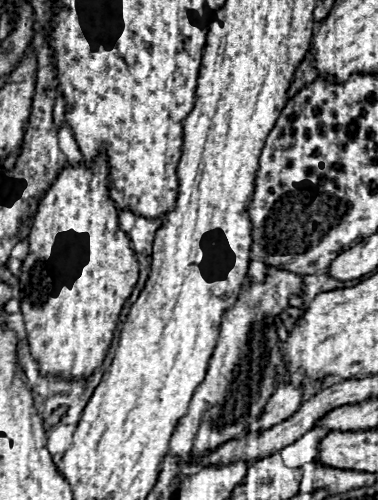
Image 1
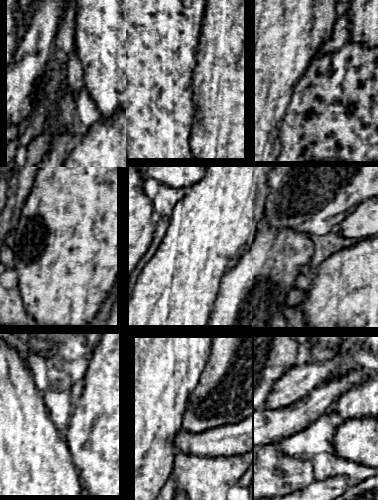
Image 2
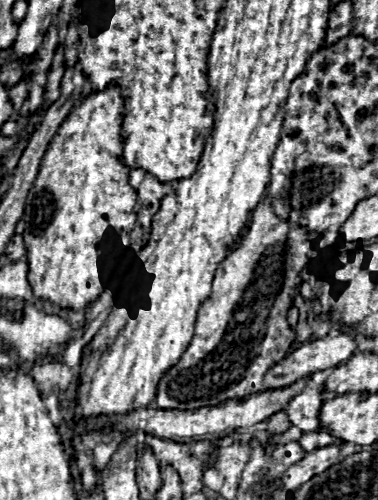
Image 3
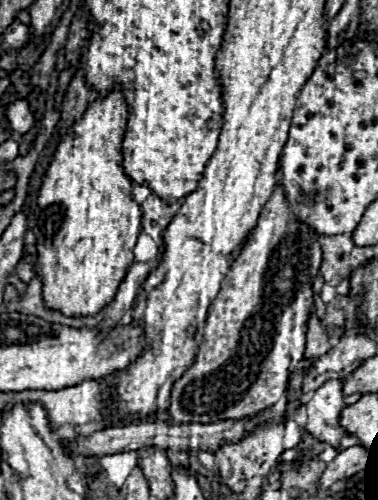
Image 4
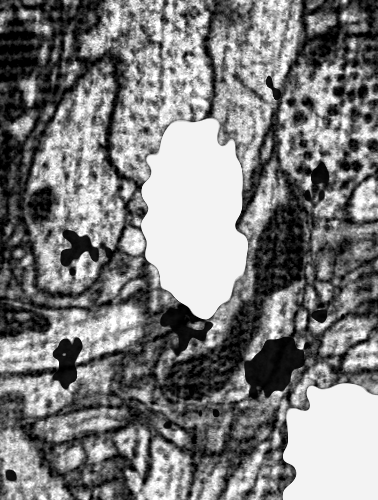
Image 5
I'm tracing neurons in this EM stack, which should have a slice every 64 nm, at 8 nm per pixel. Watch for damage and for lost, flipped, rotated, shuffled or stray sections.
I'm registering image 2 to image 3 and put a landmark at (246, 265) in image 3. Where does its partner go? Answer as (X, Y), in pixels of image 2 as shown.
(251, 266)

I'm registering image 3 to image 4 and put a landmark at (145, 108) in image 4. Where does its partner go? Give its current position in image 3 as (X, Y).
(143, 93)

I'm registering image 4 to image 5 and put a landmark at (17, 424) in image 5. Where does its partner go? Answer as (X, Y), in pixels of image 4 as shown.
(36, 440)

